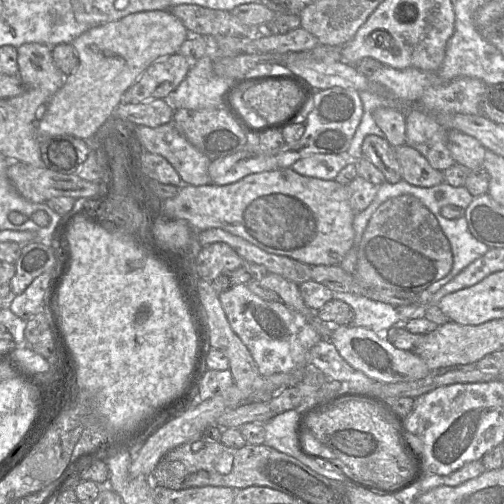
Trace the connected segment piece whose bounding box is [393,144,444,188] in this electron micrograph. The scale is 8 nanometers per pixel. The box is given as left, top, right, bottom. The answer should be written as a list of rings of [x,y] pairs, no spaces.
[[[404,144],[393,147],[401,167],[402,179],[418,187],[433,187],[444,182],[443,171],[433,168],[416,149]]]

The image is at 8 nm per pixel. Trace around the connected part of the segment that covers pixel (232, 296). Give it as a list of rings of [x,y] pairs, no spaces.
[[[247,284],[223,291],[219,300],[232,330],[249,350],[262,376],[307,368],[307,352],[323,338],[301,314],[282,303],[260,298]]]

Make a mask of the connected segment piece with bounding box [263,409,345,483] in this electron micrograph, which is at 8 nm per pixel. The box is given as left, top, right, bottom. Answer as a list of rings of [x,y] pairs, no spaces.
[[[288,410],[276,415],[264,424],[264,445],[279,452],[295,457],[316,473],[328,478],[345,483],[342,476],[334,471],[329,471],[317,466],[311,459],[303,456],[296,445],[294,428],[297,421],[297,410]]]

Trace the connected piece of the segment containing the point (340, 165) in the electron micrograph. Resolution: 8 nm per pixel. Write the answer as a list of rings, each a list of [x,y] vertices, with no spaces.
[[[311,154],[297,160],[291,168],[308,177],[323,180],[335,180],[337,174],[347,165],[346,154]]]

